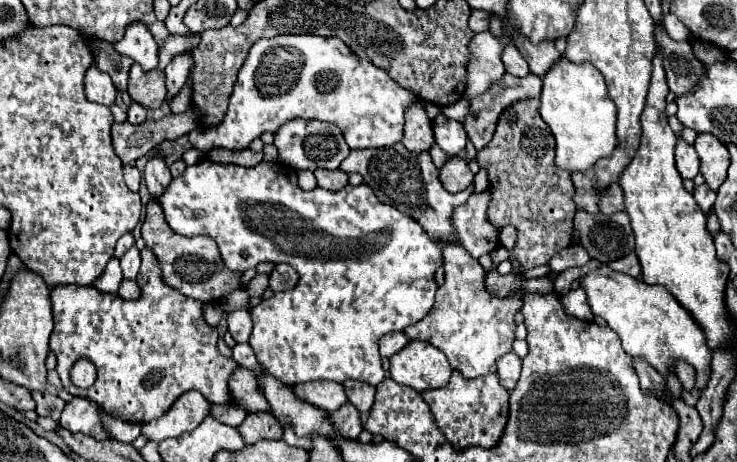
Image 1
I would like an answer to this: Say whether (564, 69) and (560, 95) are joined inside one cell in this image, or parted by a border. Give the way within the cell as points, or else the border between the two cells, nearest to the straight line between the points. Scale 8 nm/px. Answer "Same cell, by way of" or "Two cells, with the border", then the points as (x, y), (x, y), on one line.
Same cell, by way of (567, 96)

